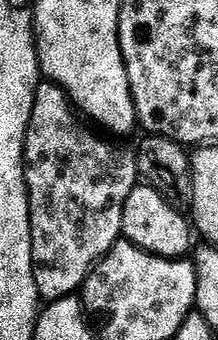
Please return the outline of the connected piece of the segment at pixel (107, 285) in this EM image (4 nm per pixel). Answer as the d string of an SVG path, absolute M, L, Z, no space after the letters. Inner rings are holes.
M121 239L91 278L90 290L100 297L102 305L154 305L154 289L178 289L180 285L198 285L196 267L191 260L159 257Z

